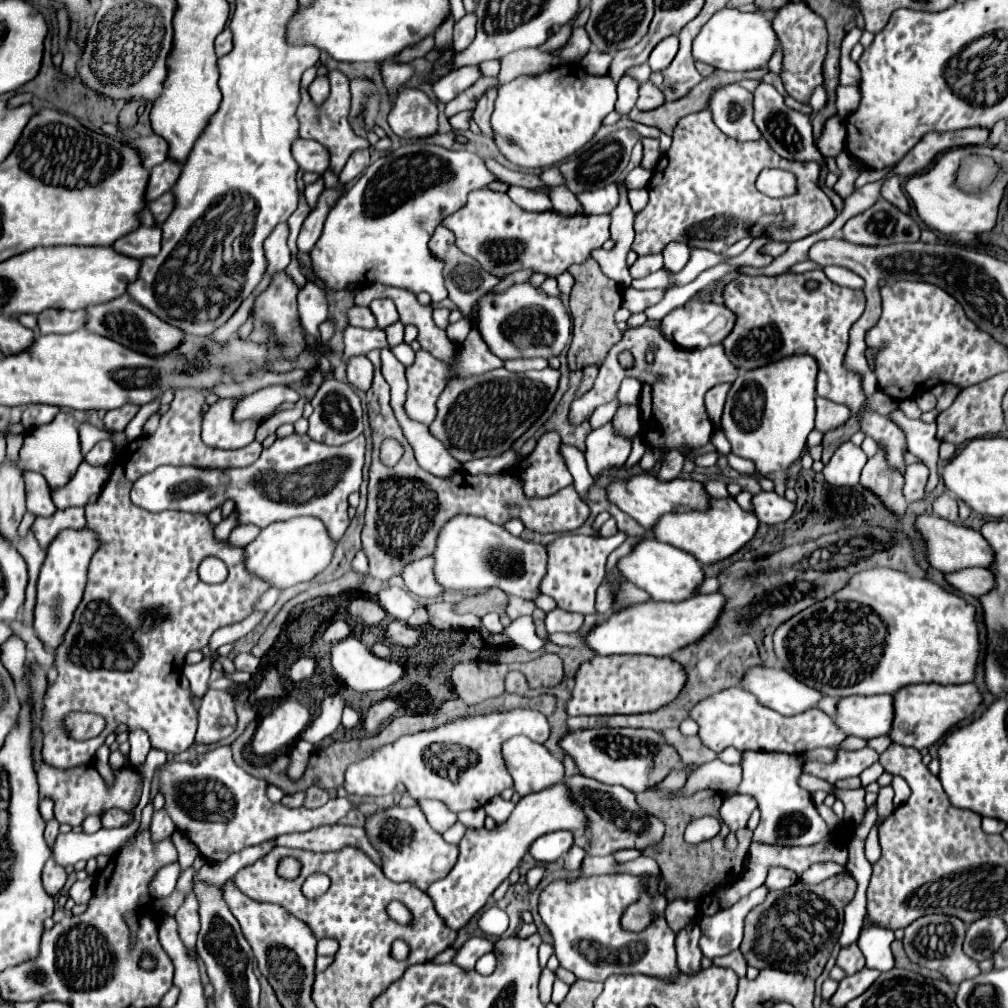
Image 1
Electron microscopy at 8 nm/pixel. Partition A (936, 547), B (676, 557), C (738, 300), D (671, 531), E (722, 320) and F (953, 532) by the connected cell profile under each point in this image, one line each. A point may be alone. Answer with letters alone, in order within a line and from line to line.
A F
B
C
D
E

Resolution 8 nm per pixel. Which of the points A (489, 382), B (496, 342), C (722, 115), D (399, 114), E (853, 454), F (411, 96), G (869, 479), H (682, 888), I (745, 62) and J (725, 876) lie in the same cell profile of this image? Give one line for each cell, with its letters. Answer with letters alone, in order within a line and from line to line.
A
B
C
D F
E
G
H J
I

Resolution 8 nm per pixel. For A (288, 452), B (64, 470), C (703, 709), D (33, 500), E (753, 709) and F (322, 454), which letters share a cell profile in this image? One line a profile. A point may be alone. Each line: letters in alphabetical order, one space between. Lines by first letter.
A F
B
C E
D

